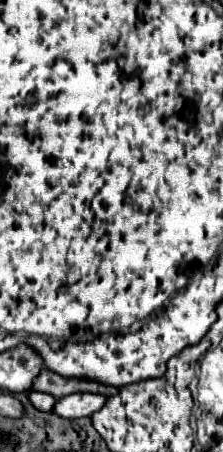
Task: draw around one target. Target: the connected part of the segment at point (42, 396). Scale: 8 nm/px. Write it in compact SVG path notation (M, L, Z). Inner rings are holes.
M30 391L28 393L32 405L38 409L38 411L52 411L54 405L56 405L56 399L48 393L40 393L40 391Z

